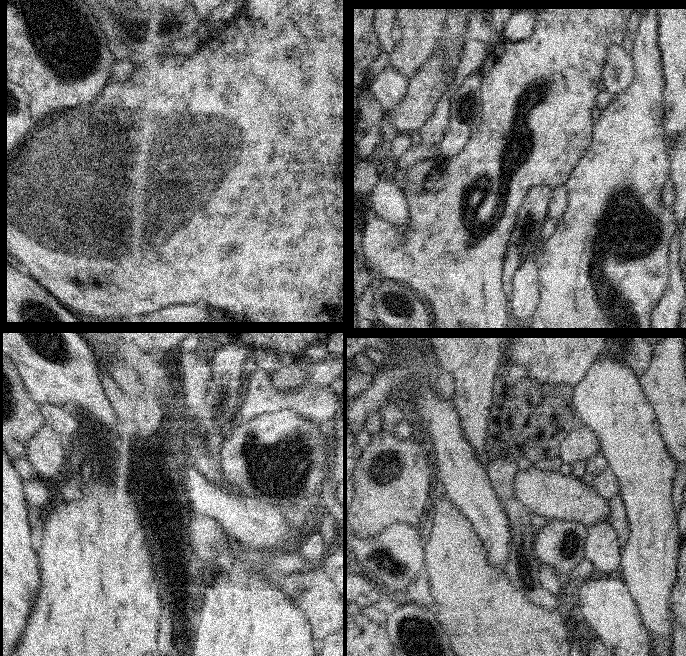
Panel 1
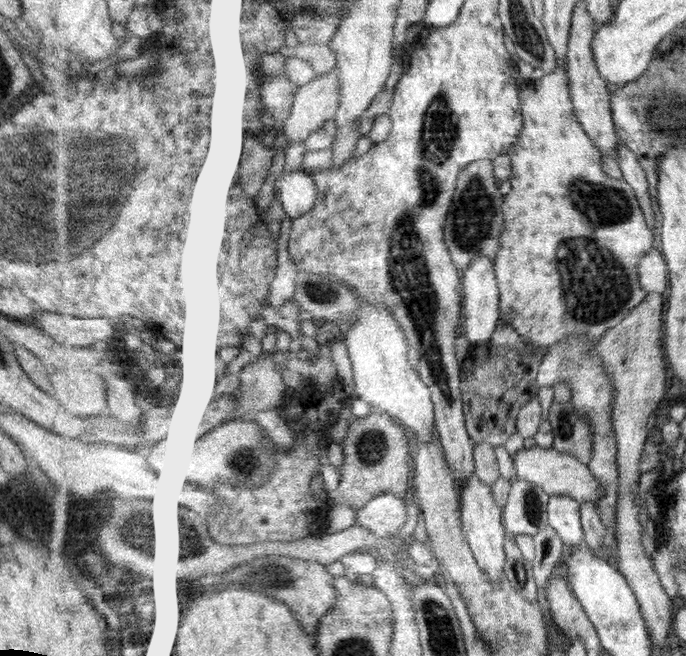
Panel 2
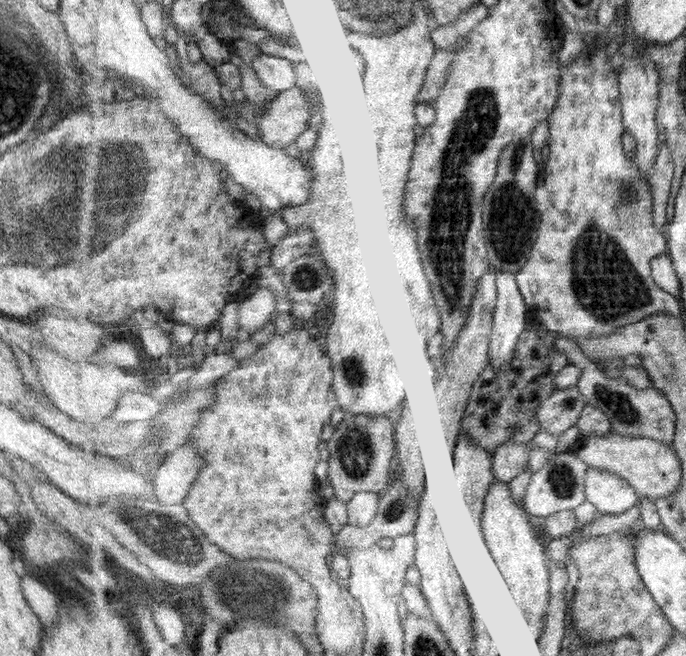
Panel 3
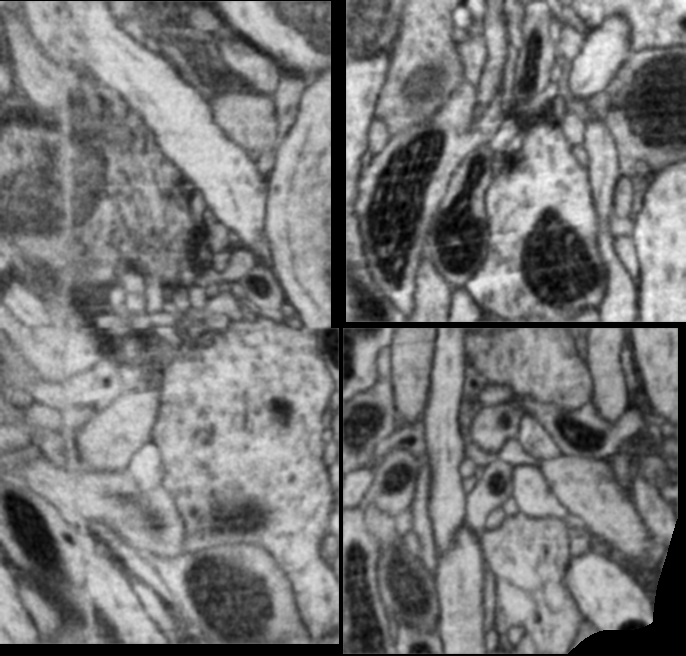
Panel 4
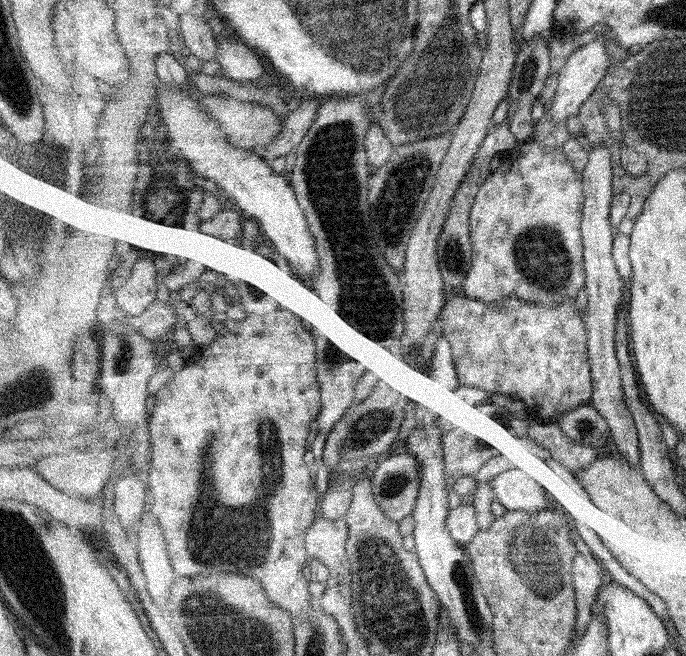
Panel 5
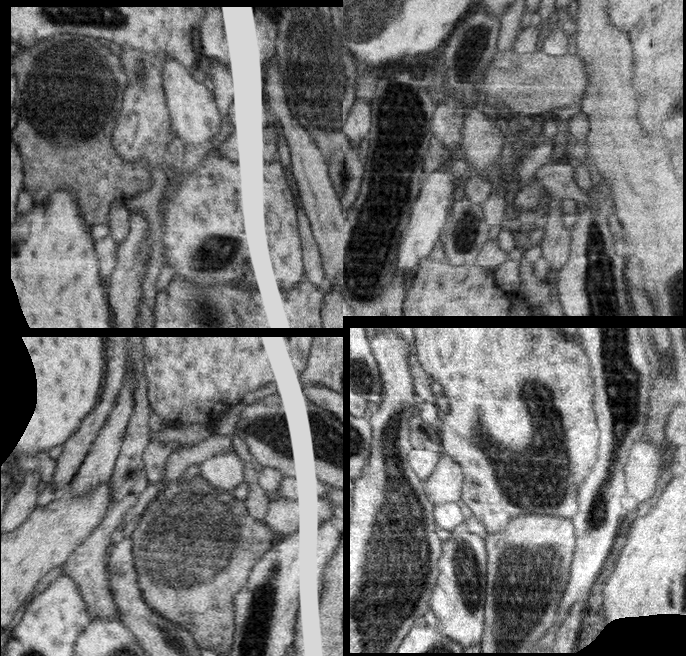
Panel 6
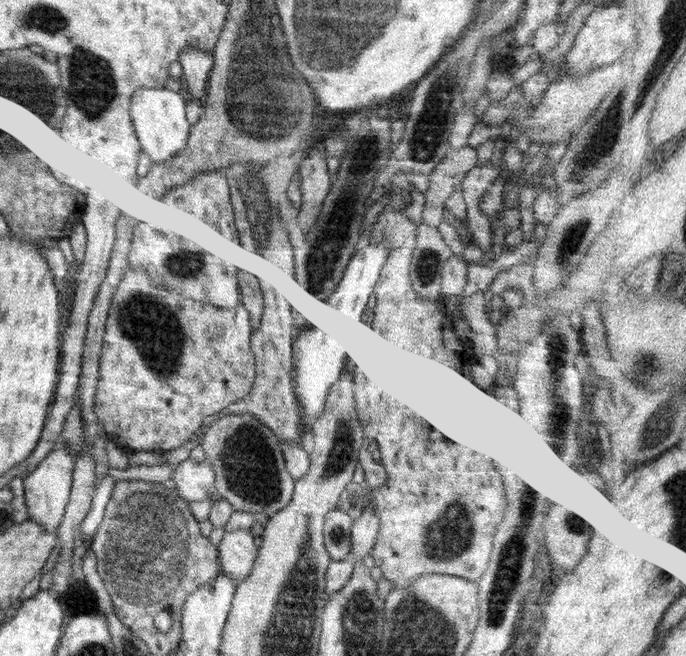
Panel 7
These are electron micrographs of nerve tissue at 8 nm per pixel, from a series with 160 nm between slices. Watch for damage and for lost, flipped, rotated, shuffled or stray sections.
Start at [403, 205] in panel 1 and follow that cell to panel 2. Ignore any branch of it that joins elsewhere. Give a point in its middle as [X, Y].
[297, 190]

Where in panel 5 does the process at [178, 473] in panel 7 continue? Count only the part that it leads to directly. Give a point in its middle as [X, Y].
[518, 489]

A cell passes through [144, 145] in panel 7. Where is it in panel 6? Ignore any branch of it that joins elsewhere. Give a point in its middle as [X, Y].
[192, 115]

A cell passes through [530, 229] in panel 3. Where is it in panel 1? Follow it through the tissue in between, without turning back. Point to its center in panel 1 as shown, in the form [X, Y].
[528, 241]

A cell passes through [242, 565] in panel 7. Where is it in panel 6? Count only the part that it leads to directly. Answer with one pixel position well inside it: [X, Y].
[287, 516]

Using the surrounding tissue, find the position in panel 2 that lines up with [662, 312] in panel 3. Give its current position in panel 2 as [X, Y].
[640, 313]

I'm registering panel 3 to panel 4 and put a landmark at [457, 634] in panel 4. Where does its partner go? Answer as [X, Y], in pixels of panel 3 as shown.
[477, 655]

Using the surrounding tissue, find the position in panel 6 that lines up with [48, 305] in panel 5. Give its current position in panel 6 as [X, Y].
[666, 230]

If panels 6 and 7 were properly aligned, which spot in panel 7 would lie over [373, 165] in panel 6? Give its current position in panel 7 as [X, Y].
[330, 188]

